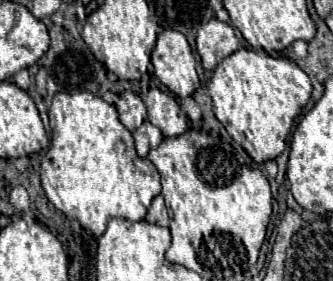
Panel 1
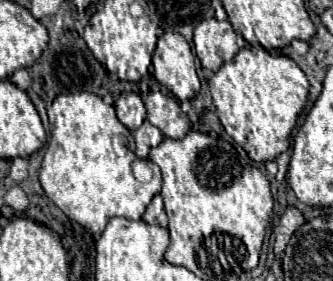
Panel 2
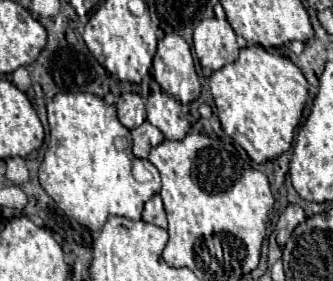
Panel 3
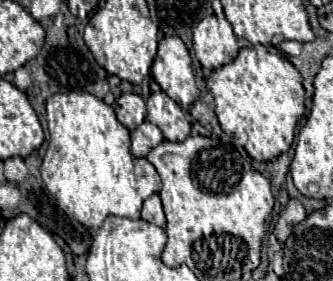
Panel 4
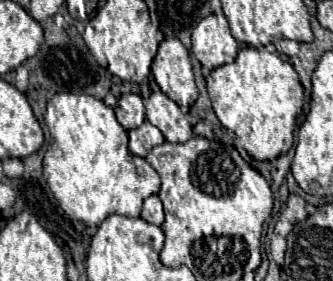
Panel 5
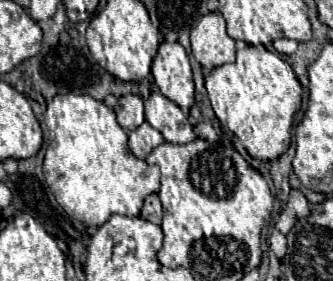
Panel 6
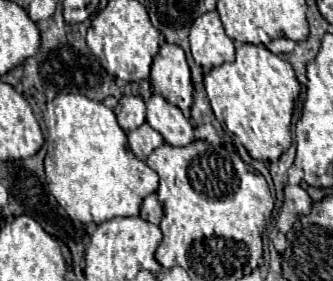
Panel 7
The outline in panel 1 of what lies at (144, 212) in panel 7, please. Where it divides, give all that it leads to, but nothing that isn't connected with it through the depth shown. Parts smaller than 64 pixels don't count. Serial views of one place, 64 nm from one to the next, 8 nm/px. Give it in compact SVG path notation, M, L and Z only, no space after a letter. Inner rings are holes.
M156 196L152 200L152 204L148 208L148 214L146 214L146 222L158 224L158 226L168 226L168 212L166 212L162 196Z

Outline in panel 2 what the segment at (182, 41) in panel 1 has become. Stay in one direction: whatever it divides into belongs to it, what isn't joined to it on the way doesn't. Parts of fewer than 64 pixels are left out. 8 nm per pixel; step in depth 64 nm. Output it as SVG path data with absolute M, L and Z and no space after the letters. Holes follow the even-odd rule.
M166 32L158 40L156 52L152 54L152 74L180 102L192 100L200 92L190 44L176 32Z

